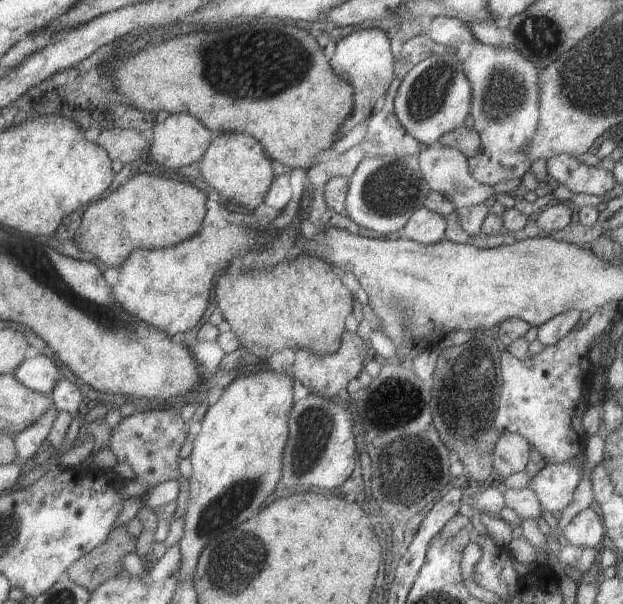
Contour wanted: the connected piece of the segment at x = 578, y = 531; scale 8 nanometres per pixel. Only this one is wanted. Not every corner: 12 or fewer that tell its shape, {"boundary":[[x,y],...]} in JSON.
{"boundary":[[591,507],[561,533],[575,547],[595,547],[604,534]]}

